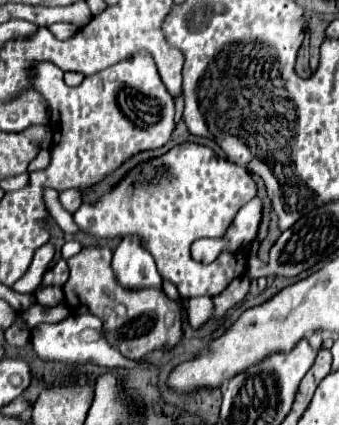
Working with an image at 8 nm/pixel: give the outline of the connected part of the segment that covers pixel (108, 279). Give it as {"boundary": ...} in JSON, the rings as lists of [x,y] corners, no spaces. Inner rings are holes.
{"boundary":[[[83,247],[75,257],[69,259],[69,281],[65,283],[65,301],[73,313],[93,313],[103,321],[105,337],[115,345],[123,357],[143,361],[147,353],[155,349],[169,351],[179,345],[183,337],[183,301],[171,301],[161,289],[125,289],[117,285],[111,269],[113,251],[105,247]],[[175,311],[171,327],[165,325],[165,315]]]}

